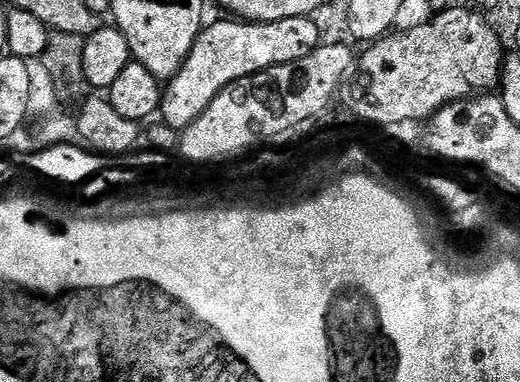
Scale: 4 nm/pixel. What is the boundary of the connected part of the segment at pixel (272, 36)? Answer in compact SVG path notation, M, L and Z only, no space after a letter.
M292 17L291 19L256 23L246 23L240 19L228 20L217 21L214 25L206 24L201 34L195 39L183 67L179 67L174 77L168 78L161 94L159 110L160 120L164 124L178 131L185 129L207 109L211 99L215 99L215 95L219 95L223 87L244 77L250 77L253 73L263 71L267 67L275 67L279 63L295 63L295 59L303 59L303 55L311 55L311 51L315 51L323 41L321 29L316 25L313 17Z

